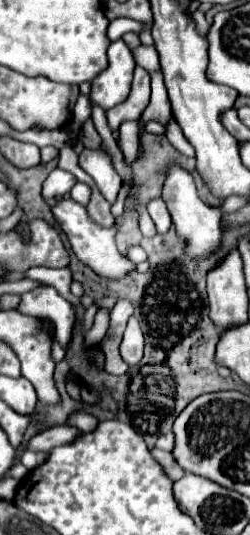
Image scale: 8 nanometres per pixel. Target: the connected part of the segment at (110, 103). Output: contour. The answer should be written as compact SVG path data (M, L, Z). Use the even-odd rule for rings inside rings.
M113 41L109 45L107 59L109 65L95 77L89 95L91 105L99 105L105 111L127 99L133 79L133 69L135 69L131 51L123 41Z

